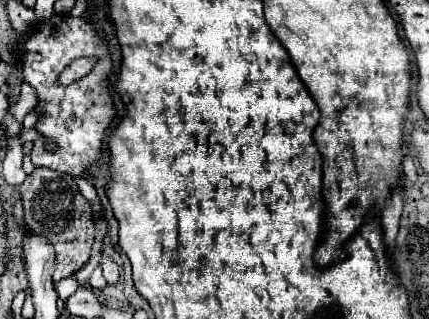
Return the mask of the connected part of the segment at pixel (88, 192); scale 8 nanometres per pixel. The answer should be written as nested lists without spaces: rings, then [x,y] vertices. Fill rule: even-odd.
[[[72,176],[72,178],[74,178],[74,182],[76,182],[80,194],[92,204],[94,212],[96,212],[96,214],[102,214],[102,204],[100,204],[100,200],[98,200],[98,196],[96,196],[94,186],[92,186],[88,180],[84,180],[84,176]]]

